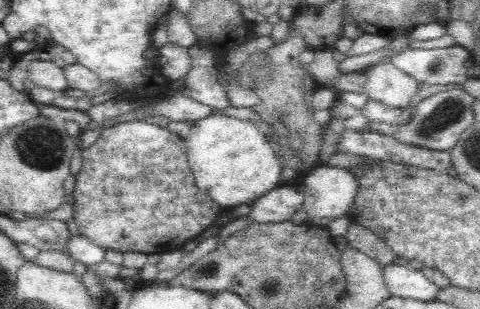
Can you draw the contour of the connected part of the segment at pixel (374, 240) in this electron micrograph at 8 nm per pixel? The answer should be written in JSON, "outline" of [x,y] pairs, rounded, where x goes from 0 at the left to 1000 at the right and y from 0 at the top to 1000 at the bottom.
{"outline":[[[740,718],[729,725],[721,773],[727,793],[788,845],[798,864],[829,845],[819,809],[792,767]]]}

